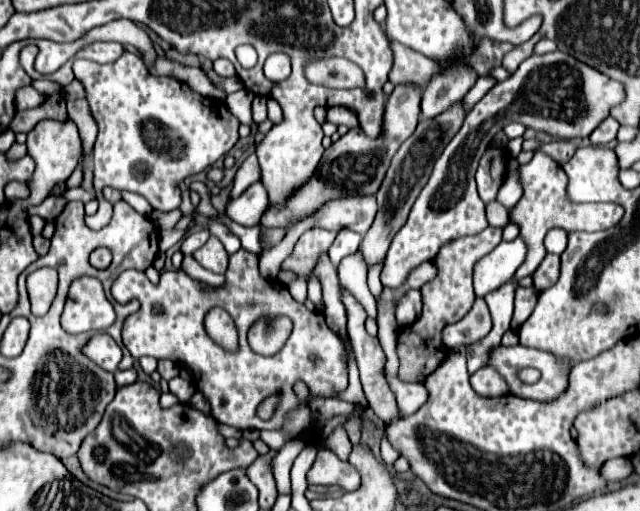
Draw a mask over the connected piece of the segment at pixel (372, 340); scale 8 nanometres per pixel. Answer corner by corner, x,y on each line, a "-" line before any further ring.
342,290
342,300
348,310
348,336
356,354
356,364
360,368
360,380
364,386
366,398
382,396
382,386
388,382
382,378
382,368
386,364
386,354
380,346
378,336
366,334
367,314
362,306
354,300
348,290

